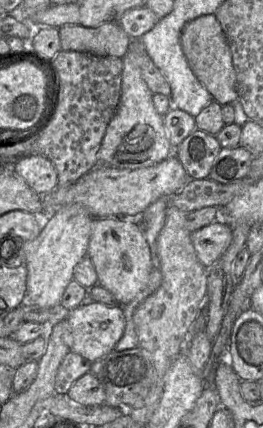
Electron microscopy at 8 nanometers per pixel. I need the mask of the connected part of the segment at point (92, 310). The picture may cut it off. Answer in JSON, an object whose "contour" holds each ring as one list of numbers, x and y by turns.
{"contour":[[86,300,80,306,70,310,67,320,72,334,70,351,81,355,92,363,114,350,125,329,122,306,106,306,91,300]]}

